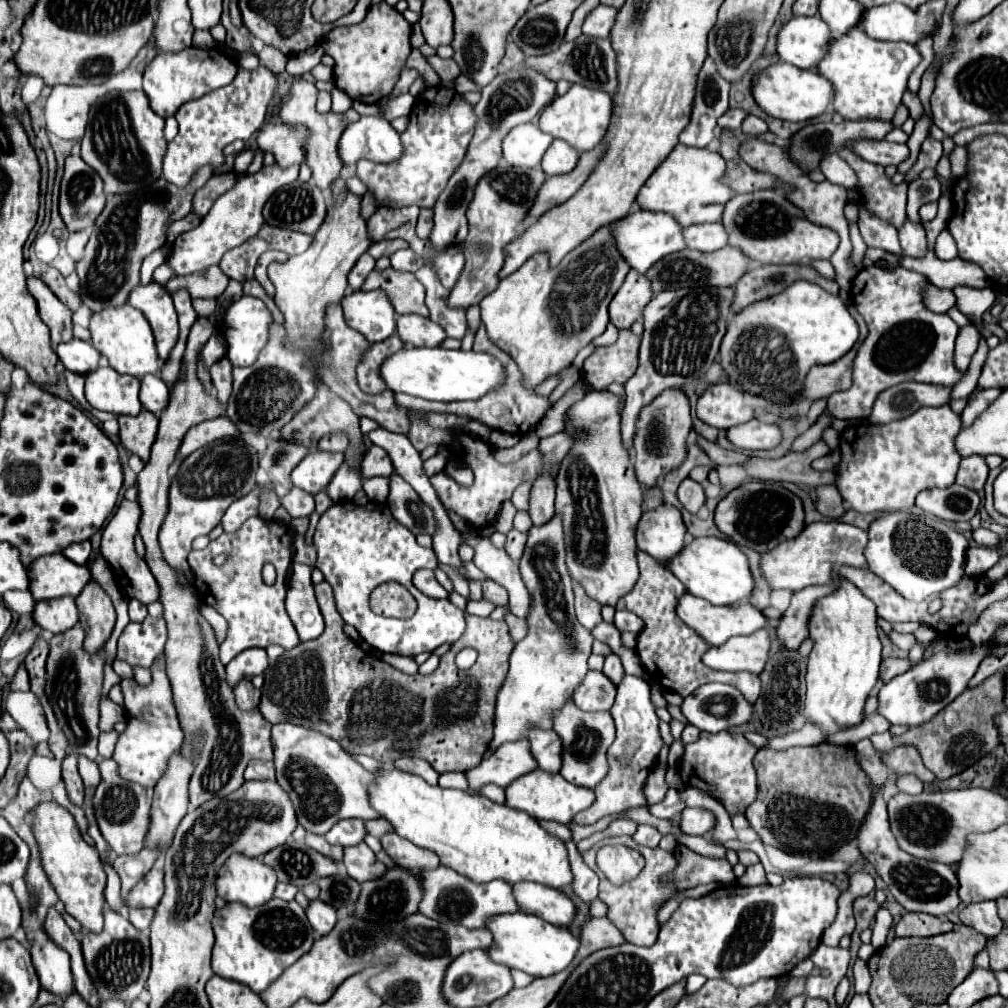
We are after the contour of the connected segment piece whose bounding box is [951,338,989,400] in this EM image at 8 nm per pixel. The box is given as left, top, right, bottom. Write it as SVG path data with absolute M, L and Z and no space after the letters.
M981 338L979 348L977 348L977 354L973 356L971 366L969 366L969 370L967 370L965 378L963 378L963 380L961 380L961 382L951 390L951 400L967 398L967 396L975 390L975 386L977 386L977 378L979 378L979 374L981 374L981 366L985 364L985 358L987 358L987 352L989 352L987 340L985 340L985 338Z

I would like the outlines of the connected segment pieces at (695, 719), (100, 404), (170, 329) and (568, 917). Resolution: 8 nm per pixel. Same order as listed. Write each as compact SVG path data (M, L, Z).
M703 684L681 704L683 716L705 732L721 732L747 724L753 706L729 684Z
M99 366L95 372L87 374L85 398L93 408L117 416L135 416L143 408L139 402L139 380L117 374L111 366Z
M155 282L139 284L129 296L129 304L145 314L145 318L151 324L153 334L155 334L157 354L161 360L167 360L167 356L179 336L177 312L175 312L171 294Z
M519 882L513 886L513 894L523 912L535 914L551 924L569 926L577 916L575 902L561 890L535 886L533 882Z

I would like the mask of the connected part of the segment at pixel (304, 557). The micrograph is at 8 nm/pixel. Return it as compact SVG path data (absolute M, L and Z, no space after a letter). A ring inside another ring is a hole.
M297 534L293 546L295 546L295 560L297 560L297 562L303 562L303 564L307 564L307 566L315 566L315 560L317 560L315 546L305 542L305 534L303 534L303 536Z

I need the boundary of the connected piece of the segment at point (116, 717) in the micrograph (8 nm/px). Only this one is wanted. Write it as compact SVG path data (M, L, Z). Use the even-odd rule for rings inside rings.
M109 698L101 700L101 718L99 718L99 730L101 732L113 730L115 722L125 722L125 720L127 720L125 708L113 704Z

